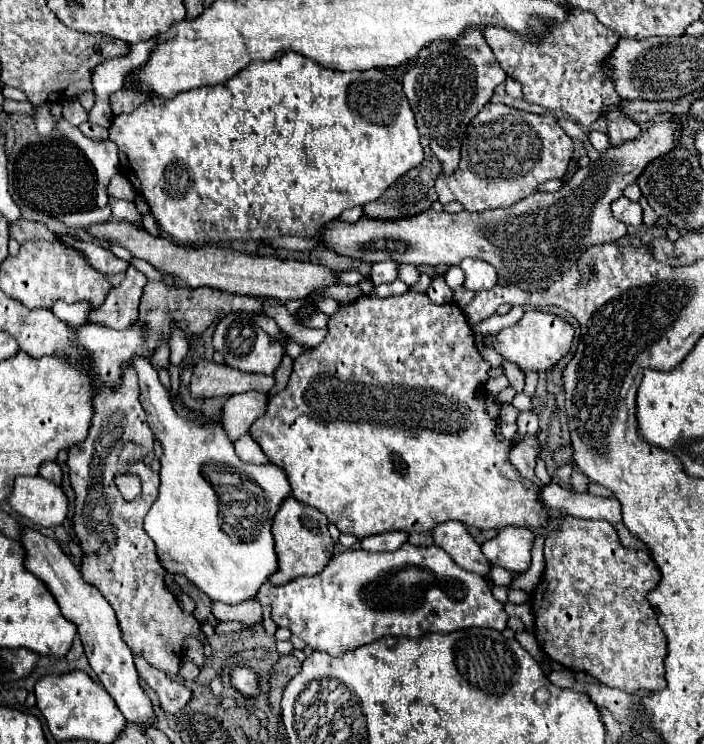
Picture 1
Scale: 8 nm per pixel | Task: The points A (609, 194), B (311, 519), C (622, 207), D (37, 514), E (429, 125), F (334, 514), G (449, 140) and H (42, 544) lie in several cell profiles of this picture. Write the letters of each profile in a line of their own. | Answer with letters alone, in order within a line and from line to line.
A
B
C
D
E G
F
H

